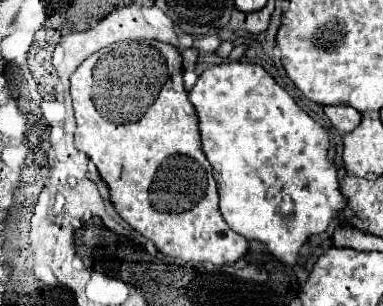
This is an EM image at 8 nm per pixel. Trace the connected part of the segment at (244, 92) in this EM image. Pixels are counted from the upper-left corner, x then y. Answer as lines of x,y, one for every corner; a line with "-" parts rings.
231,61
205,69
189,91
189,101
199,115
203,151
219,185
219,211
223,219
235,233
247,240
265,243
277,260
293,267
299,285
303,286
301,283
306,283
309,271
299,265
301,247
311,235
323,233
329,227
333,213
337,215
345,207
345,197
339,191
337,169
327,159
327,131
301,111
295,99
277,85
261,65
253,63

